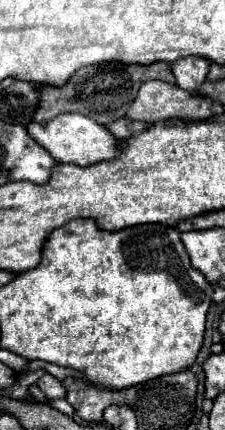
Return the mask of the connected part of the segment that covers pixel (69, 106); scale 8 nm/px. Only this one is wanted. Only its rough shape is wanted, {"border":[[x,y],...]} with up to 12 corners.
{"border":[[169,64],[83,68],[41,88],[33,120],[125,116],[141,82],[175,84]]}

